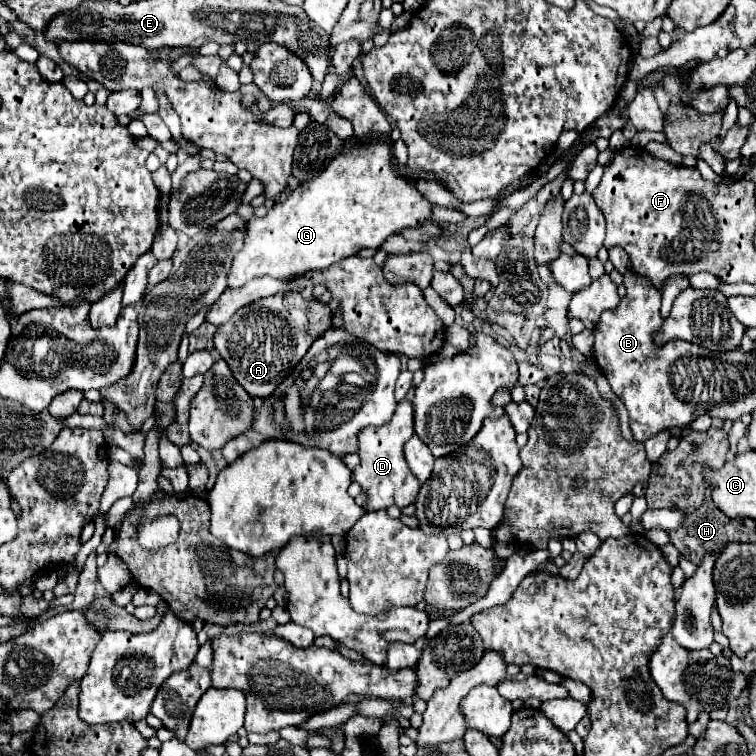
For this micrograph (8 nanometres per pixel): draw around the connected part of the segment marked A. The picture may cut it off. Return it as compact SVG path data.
M299 291L285 295L263 297L247 307L241 307L225 325L215 331L215 349L233 371L237 383L249 391L251 397L269 397L275 387L289 375L303 359L307 349L331 325L333 311L327 303L317 299L303 299Z

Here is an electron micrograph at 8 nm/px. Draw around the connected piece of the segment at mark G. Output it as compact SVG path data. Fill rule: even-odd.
M387 137L359 141L359 145L355 145L349 153L337 155L321 175L301 183L283 203L275 203L265 217L253 217L247 221L245 243L233 257L227 273L227 285L241 287L245 281L263 275L291 283L311 271L323 271L345 257L357 255L365 247L379 249L389 235L399 233L405 227L415 227L429 221L431 207L431 201L425 199L415 185L409 185L401 173L397 173Z

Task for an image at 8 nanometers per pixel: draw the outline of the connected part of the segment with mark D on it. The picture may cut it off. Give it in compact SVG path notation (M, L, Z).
M405 399L397 405L397 411L387 425L367 427L357 435L359 437L357 455L359 455L361 463L355 467L351 479L357 481L367 495L365 505L363 505L365 511L379 511L379 509L387 509L391 505L407 507L415 501L421 485L417 483L417 477L409 471L409 465L405 463L405 455L403 455L403 445L413 433L415 433L413 431L413 407Z

